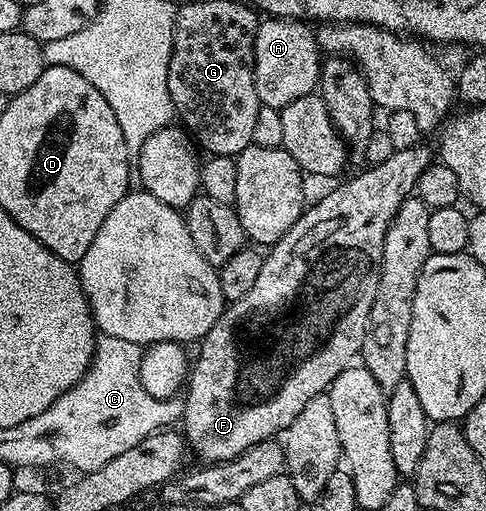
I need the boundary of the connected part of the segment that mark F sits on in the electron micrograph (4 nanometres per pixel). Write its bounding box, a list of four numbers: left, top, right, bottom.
[180,142,432,464]

